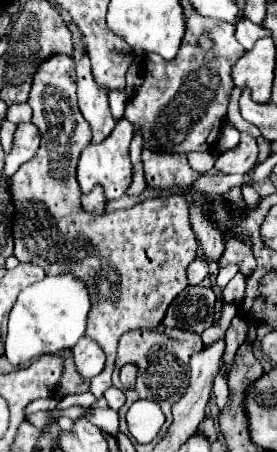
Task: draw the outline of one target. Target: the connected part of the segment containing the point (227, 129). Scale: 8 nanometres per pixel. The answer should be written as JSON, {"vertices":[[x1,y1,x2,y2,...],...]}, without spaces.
{"vertices":[[227,123,223,129,221,129,221,135,217,139,217,151,229,151,229,149,235,149,239,145,239,131]]}

